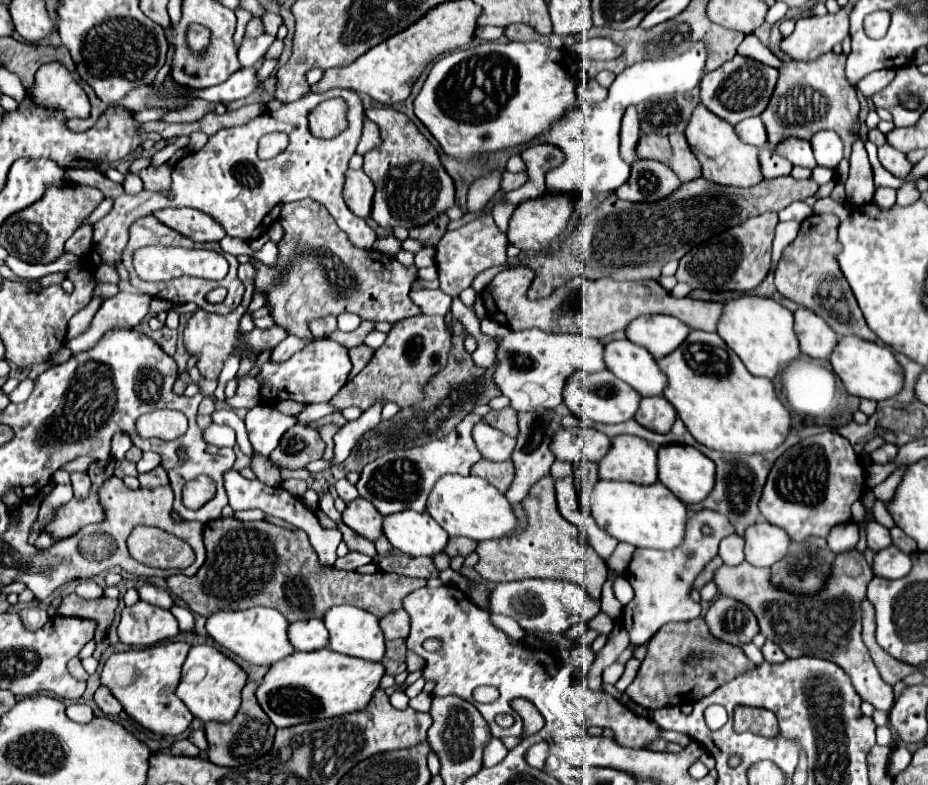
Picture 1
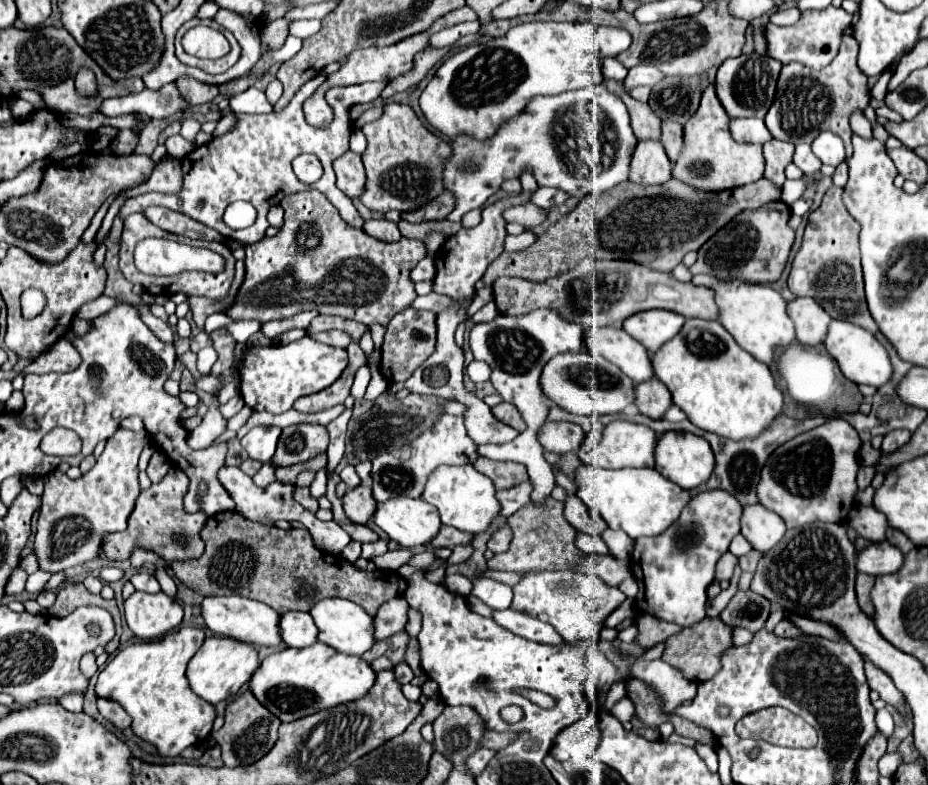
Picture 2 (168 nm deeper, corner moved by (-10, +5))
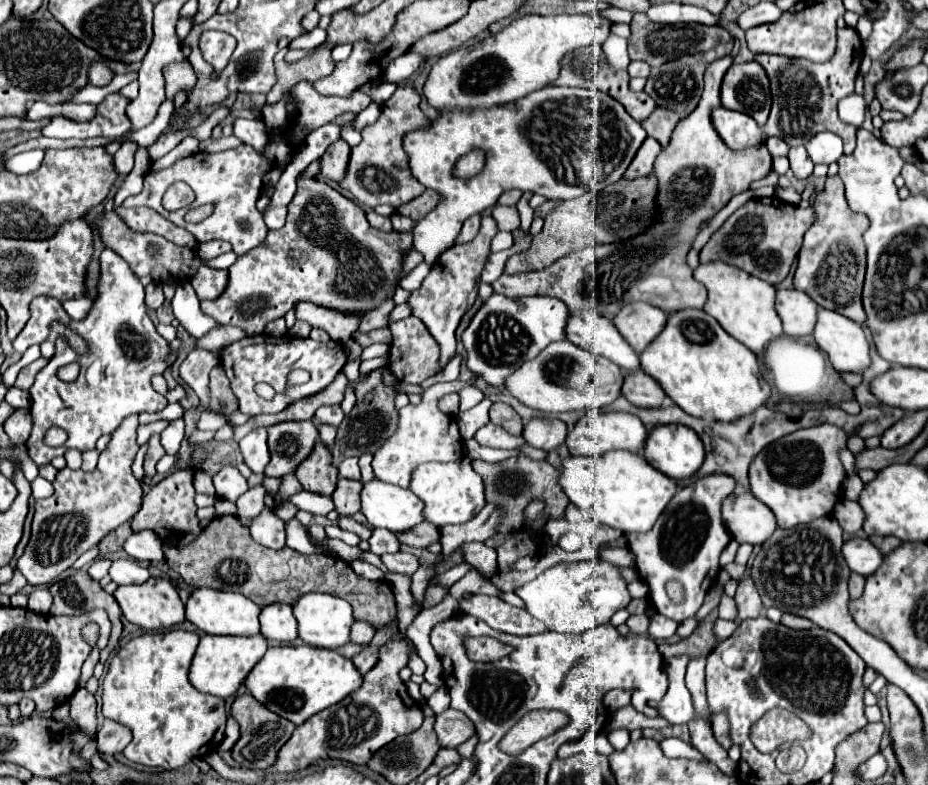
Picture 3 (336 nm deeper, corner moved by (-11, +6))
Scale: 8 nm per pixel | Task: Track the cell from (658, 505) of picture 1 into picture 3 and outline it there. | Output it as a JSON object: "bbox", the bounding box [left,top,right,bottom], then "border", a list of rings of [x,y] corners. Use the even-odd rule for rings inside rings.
{"bbox":[559,450,677,532],"border":[[[621,450],[607,452],[601,458],[569,456],[563,462],[559,484],[579,510],[621,532],[649,532],[677,494],[675,480],[647,464],[643,456]]]}

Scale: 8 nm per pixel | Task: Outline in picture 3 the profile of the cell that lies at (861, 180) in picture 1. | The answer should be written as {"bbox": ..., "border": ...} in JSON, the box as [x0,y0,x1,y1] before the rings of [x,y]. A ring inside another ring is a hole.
{"bbox":[839,94,867,128],"border":[[[851,94],[839,102],[841,120],[847,124],[853,124],[855,128],[859,128],[863,124],[865,112],[867,112],[867,104],[859,94]]]}

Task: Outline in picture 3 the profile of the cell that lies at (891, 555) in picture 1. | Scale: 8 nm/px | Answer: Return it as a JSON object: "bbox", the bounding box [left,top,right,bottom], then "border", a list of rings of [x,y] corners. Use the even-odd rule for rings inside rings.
{"bbox":[843,538,883,576],"border":[[[853,538],[843,544],[843,556],[849,564],[849,568],[861,576],[873,574],[883,560],[881,550],[873,548],[869,538]]]}

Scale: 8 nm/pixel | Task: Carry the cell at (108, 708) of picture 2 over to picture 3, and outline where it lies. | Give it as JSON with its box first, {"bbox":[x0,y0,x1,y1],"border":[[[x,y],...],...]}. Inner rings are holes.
{"bbox":[97,718,131,754],"border":[[[105,718],[103,726],[97,732],[97,748],[101,754],[117,754],[123,752],[125,746],[131,742],[131,732],[123,724]]]}

